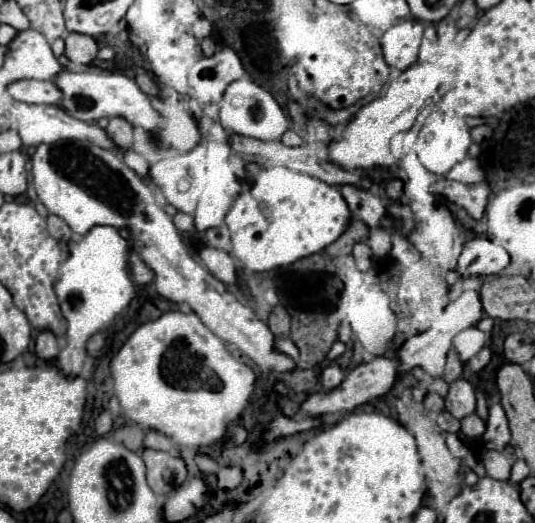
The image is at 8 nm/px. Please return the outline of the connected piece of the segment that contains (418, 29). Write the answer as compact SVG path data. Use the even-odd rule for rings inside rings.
M412 18L390 26L380 40L382 52L386 50L384 54L386 64L398 70L406 70L408 66L412 66L418 60L422 34L424 34L424 24Z

